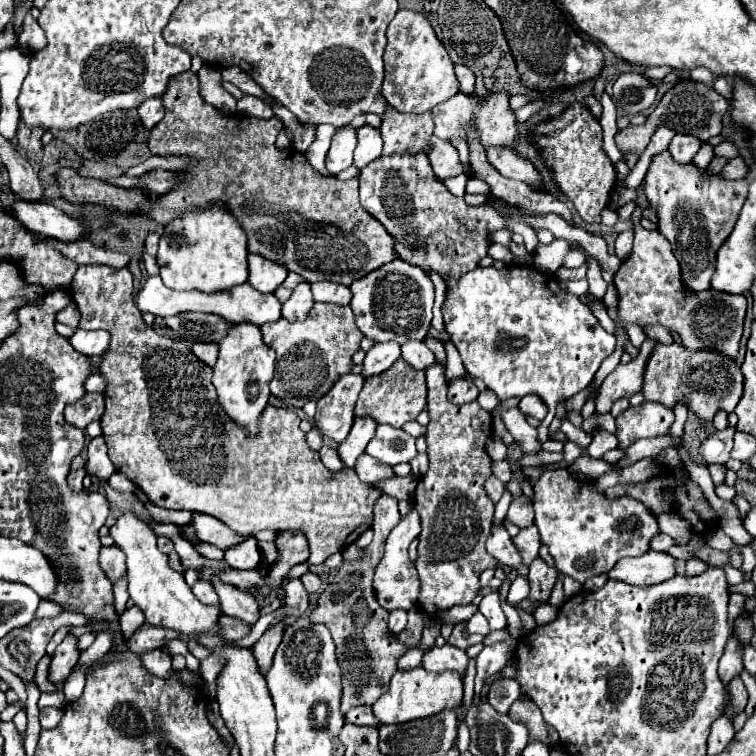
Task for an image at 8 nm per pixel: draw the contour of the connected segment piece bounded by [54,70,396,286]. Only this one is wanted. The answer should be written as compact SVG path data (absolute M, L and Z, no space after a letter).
M190 70L170 80L162 96L162 102L164 102L166 114L152 128L148 138L148 148L152 150L152 154L160 154L160 156L178 154L178 156L194 156L198 160L194 168L188 168L186 180L180 182L174 192L162 196L160 200L150 202L142 192L130 192L124 188L102 184L100 180L94 180L94 178L84 178L74 168L70 170L60 168L54 174L60 194L66 200L76 204L102 204L102 206L112 206L120 212L144 210L144 212L150 212L152 220L156 220L162 226L166 226L174 216L180 216L186 208L200 208L212 200L222 200L230 206L230 210L246 230L250 252L284 264L288 270L304 276L306 282L330 280L330 282L340 282L344 286L350 286L354 280L366 276L368 272L396 258L392 236L358 202L358 176L350 180L324 176L306 162L304 154L294 150L290 152L290 148L278 150L274 146L274 138L282 128L282 122L276 116L270 120L260 120L260 118L250 118L240 114L234 114L230 118L220 116L210 104L202 100L198 76Z

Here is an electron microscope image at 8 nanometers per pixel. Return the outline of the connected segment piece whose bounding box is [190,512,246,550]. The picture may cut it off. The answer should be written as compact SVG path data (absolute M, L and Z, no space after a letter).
M192 512L190 526L194 528L194 534L200 542L214 544L216 548L222 548L222 550L246 540L246 538L238 536L236 532L232 532L226 524L222 524L220 520L216 520L214 516L208 516L208 514Z

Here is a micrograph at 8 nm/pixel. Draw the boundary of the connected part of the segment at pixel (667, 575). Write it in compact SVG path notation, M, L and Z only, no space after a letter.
M648 550L636 558L622 558L608 574L608 578L622 580L636 586L654 586L676 576L676 558L666 552Z

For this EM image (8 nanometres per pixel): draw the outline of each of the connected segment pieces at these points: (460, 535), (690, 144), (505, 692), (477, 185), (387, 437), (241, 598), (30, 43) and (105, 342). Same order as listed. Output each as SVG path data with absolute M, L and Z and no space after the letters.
M438 360L426 368L426 384L428 384L428 414L430 414L430 424L426 432L426 442L428 442L428 458L430 458L430 468L428 472L420 478L418 488L416 488L416 506L420 512L420 522L422 522L422 532L418 536L418 560L416 560L416 570L420 578L420 596L418 604L420 608L434 616L438 610L446 610L456 604L470 604L476 592L480 590L478 576L486 568L498 566L496 560L486 552L486 538L490 534L490 524L494 516L494 504L488 498L484 490L484 480L490 476L490 458L484 450L486 438L492 436L492 416L484 408L480 408L478 402L474 404L450 404L446 398L446 368Z
M676 134L668 146L670 154L674 160L686 164L686 162L692 162L694 154L700 150L702 142L696 140L696 136L686 136L686 134Z
M510 678L510 680L500 680L500 682L494 682L492 688L490 688L490 698L492 698L492 704L498 708L498 710L506 710L512 700L520 698L522 696L522 688L520 684Z
M468 180L466 192L468 194L484 194L484 196L490 196L490 186L486 182L482 182L482 180Z
M382 424L376 428L374 438L366 446L366 452L380 462L396 466L400 462L410 462L414 458L416 440L400 428Z
M214 576L214 580L210 580L210 582L220 598L220 606L222 606L224 614L236 616L250 624L254 624L260 618L258 616L260 608L250 592L242 592L240 588L234 588L232 584L224 584L222 580L218 580L218 576Z
M30 13L24 19L18 43L21 48L31 52L46 47L47 40L44 31Z
M78 328L74 332L74 336L70 338L70 344L76 348L76 352L86 354L86 356L104 354L106 348L110 346L110 332L106 332L106 330L86 332L86 330Z

